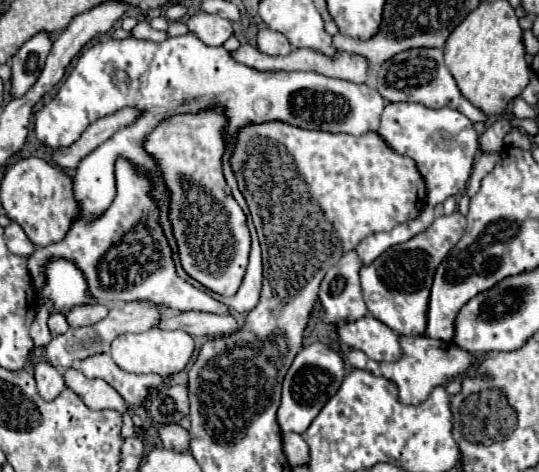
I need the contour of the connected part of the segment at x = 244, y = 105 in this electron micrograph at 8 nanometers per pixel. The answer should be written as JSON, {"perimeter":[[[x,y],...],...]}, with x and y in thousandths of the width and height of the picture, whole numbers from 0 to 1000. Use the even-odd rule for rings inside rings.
{"perimeter":[[[343,72],[343,76],[325,76],[325,81],[310,81],[306,89],[273,89],[273,85],[250,85],[250,81],[232,81],[232,85],[191,85],[180,89],[173,97],[165,97],[161,106],[150,110],[143,136],[135,140],[132,157],[124,161],[124,169],[106,186],[106,199],[76,229],[65,237],[65,288],[76,305],[91,309],[91,314],[117,314],[117,309],[132,309],[139,297],[147,297],[147,288],[154,284],[154,275],[161,267],[169,267],[176,254],[217,237],[228,225],[254,225],[265,233],[265,246],[247,263],[236,267],[221,280],[213,280],[195,305],[180,309],[165,331],[158,331],[150,339],[150,347],[143,352],[143,364],[135,373],[135,407],[139,419],[147,428],[150,441],[150,458],[147,462],[161,462],[165,453],[187,453],[202,441],[202,432],[213,419],[213,369],[210,369],[210,352],[221,335],[236,335],[236,343],[243,343],[243,352],[282,381],[282,398],[278,413],[288,417],[297,456],[297,477],[312,508],[312,515],[321,532],[321,551],[325,557],[327,574],[332,587],[343,591],[358,606],[384,619],[406,640],[421,644],[425,653],[440,657],[440,661],[462,661],[466,653],[477,648],[481,640],[481,619],[486,612],[488,593],[488,557],[486,536],[479,508],[479,498],[469,477],[469,466],[462,449],[456,424],[447,411],[436,373],[429,360],[425,337],[438,303],[440,280],[447,267],[462,263],[462,258],[495,258],[495,254],[521,254],[521,258],[536,258],[544,267],[555,271],[573,271],[573,275],[603,275],[603,280],[644,280],[655,288],[673,288],[681,280],[699,280],[703,271],[703,246],[711,237],[714,212],[707,208],[707,199],[696,186],[685,182],[670,182],[670,178],[655,178],[633,165],[607,165],[599,157],[584,157],[584,153],[473,153],[451,136],[440,136],[425,123],[421,106],[414,97],[391,102],[380,97],[369,81],[362,81],[358,72]],[[399,216],[406,216],[406,225],[417,229],[417,246],[421,248],[421,282],[416,292],[419,299],[419,318],[412,335],[412,354],[416,373],[429,405],[429,413],[436,419],[438,428],[449,441],[458,460],[458,477],[466,498],[466,530],[458,561],[458,581],[451,589],[451,602],[443,610],[443,619],[429,631],[414,631],[414,627],[395,621],[384,610],[377,608],[369,597],[347,585],[340,572],[325,513],[319,479],[314,470],[314,422],[312,407],[299,383],[295,358],[288,343],[269,331],[265,318],[265,297],[276,288],[276,280],[302,258],[302,250],[317,250],[325,242],[336,237],[358,237],[365,242],[369,233],[384,233],[384,225],[399,225]]]}

